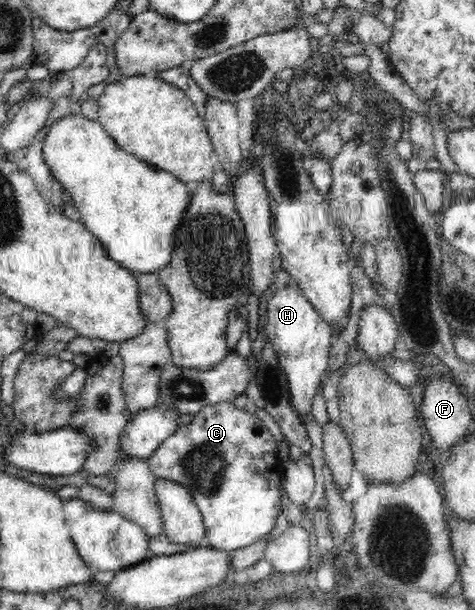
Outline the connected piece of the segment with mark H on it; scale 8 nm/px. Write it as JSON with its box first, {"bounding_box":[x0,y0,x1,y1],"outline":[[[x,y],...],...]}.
{"bounding_box":[266,281,332,417],"outline":[[[297,281],[287,284],[287,286],[277,286],[275,292],[267,302],[267,325],[266,340],[271,345],[271,348],[277,353],[279,365],[285,372],[289,383],[289,402],[296,416],[303,417],[307,413],[311,413],[311,403],[313,398],[321,392],[319,383],[322,375],[328,368],[327,360],[329,360],[329,350],[331,347],[332,328],[322,314],[315,309],[314,303],[307,299],[306,295],[302,293],[302,289]]]}

